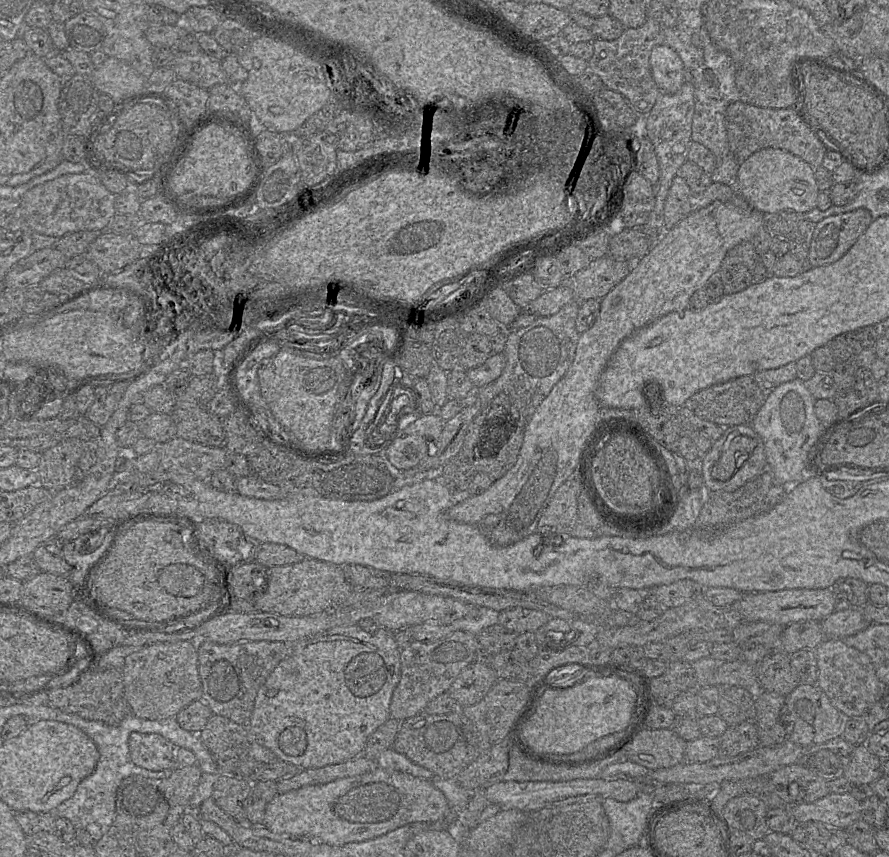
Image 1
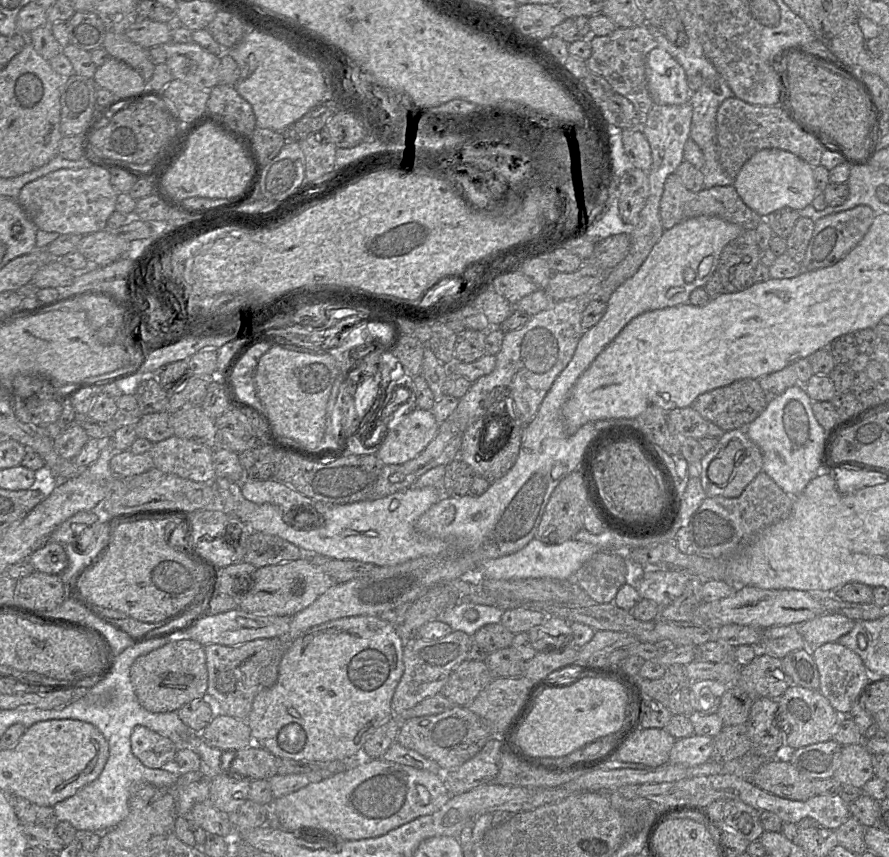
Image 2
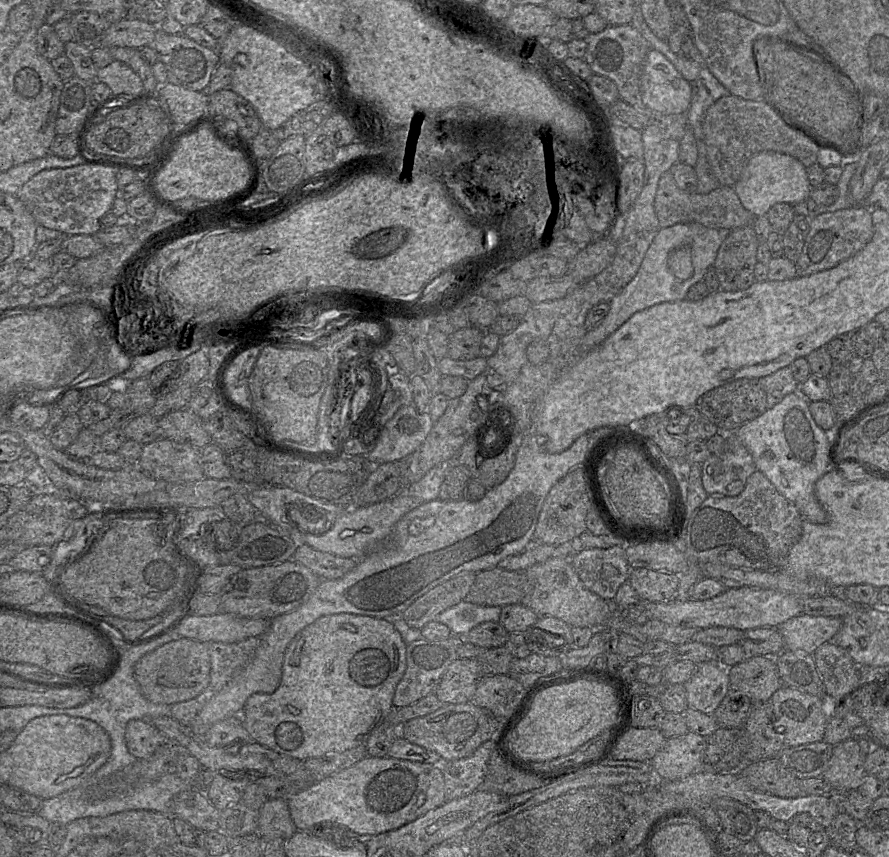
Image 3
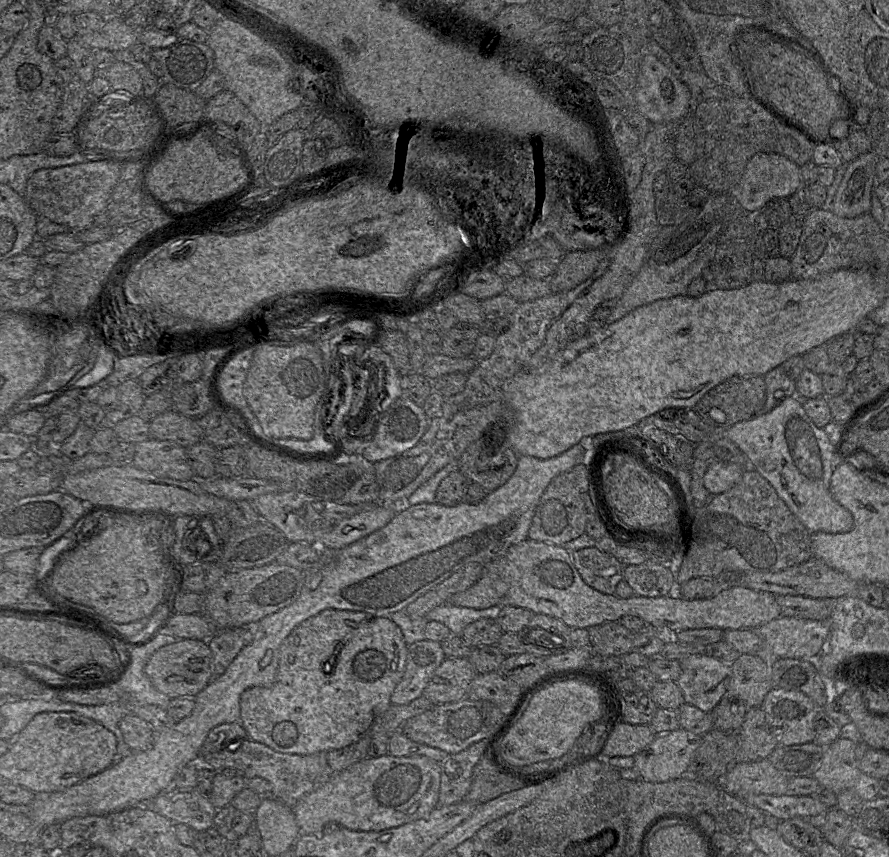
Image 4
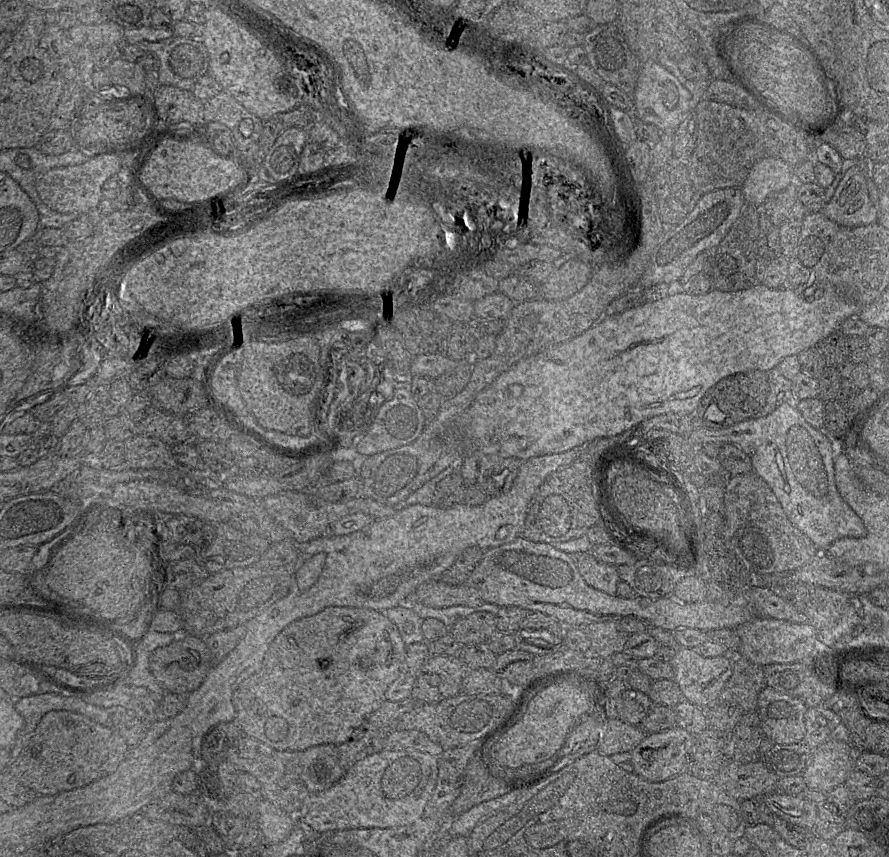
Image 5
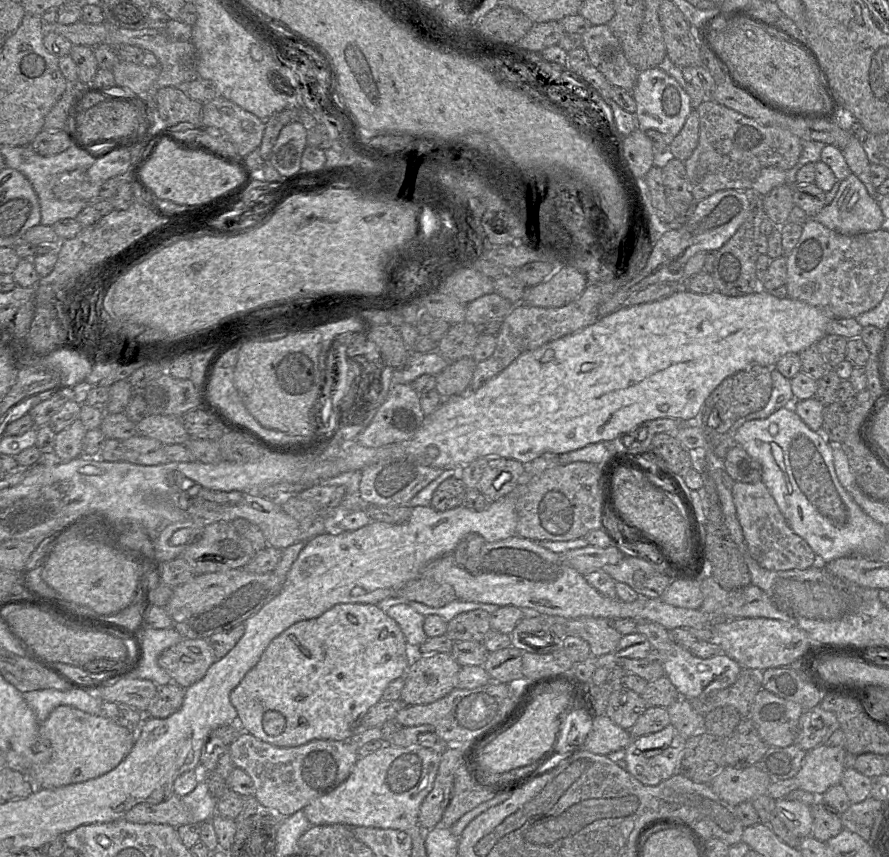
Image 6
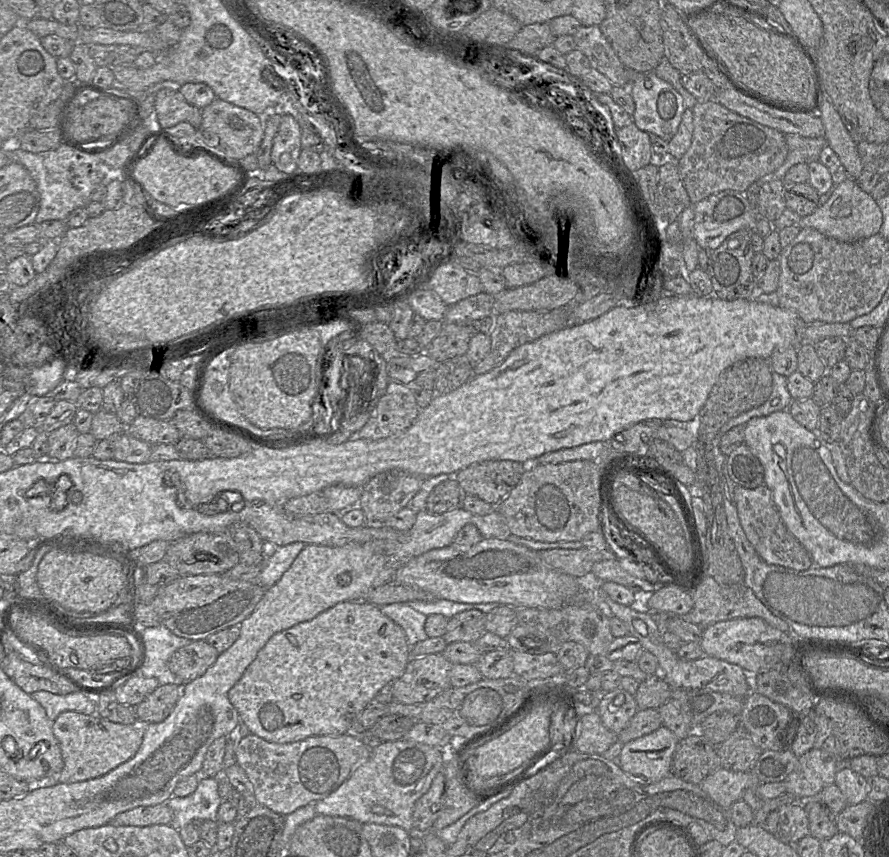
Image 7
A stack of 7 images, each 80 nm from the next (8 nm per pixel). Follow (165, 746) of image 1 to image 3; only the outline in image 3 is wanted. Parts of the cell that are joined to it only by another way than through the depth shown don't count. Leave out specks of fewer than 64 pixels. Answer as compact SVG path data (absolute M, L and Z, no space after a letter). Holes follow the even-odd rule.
M129 720L125 728L125 740L129 752L136 759L146 759L162 745L166 738L149 720Z

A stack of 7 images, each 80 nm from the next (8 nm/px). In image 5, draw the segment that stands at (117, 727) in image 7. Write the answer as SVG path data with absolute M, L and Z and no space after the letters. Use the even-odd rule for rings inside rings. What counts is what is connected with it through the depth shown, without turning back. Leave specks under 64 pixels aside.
M53 710L47 712L38 723L37 727L28 735L22 735L21 731L17 736L17 740L11 750L11 760L6 771L8 771L12 776L14 776L23 785L30 788L38 795L53 795L64 790L68 790L74 787L85 785L103 775L113 772L120 762L123 760L129 747L125 739L112 727L99 724L98 722L92 720L91 718L72 711L67 710Z

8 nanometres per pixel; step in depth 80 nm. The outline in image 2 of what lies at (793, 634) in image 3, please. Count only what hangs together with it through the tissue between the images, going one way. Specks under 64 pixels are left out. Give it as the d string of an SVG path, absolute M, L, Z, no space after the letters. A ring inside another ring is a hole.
M822 614L812 620L796 624L798 632L805 640L808 649L825 643L836 642L849 633L856 621L840 614Z

